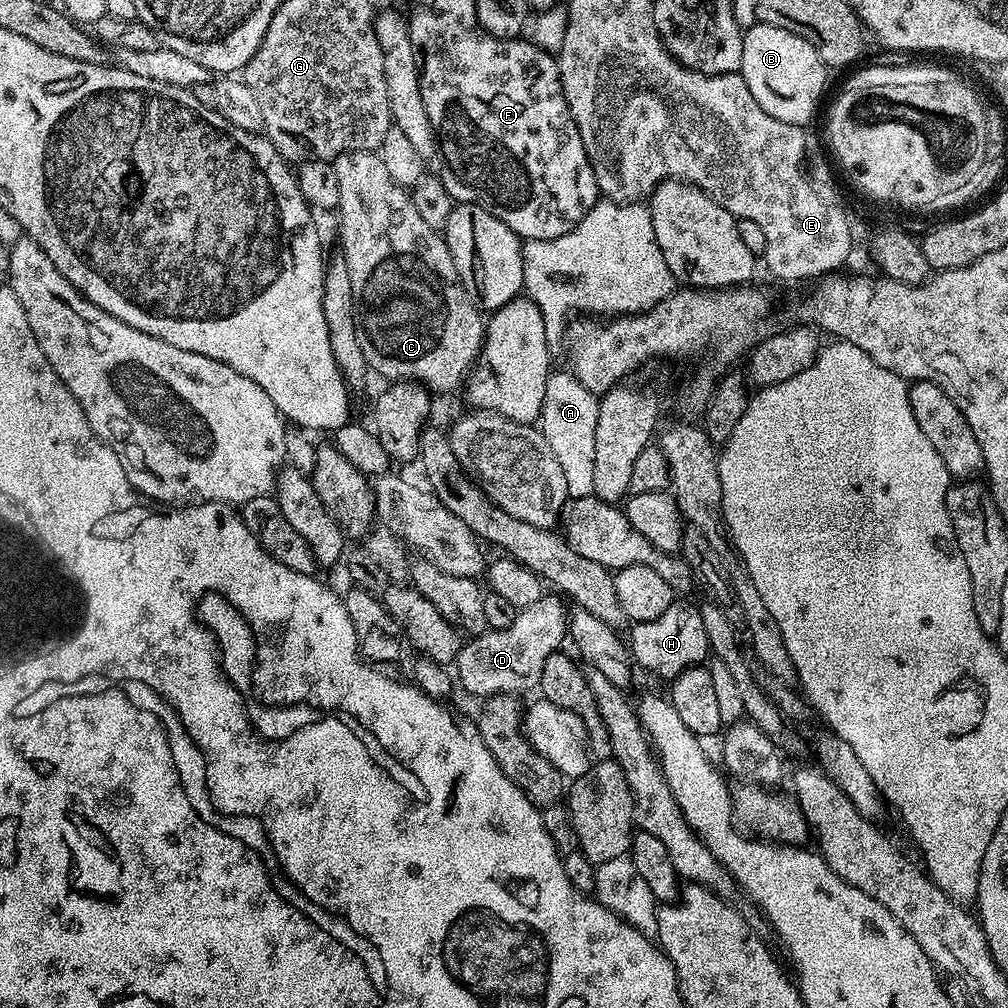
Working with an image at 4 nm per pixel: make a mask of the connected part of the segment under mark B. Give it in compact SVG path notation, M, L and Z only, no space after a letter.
M755 23L743 29L742 62L738 75L750 86L754 102L770 114L787 124L808 126L816 107L820 104L820 95L824 92L824 72L826 66L818 58L814 46L790 30L778 26Z

